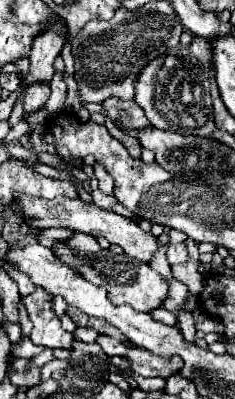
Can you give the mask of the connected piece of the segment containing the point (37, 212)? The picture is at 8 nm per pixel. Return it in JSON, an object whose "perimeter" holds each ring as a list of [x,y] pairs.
{"perimeter":[[[22,196],[22,200],[18,200],[18,202],[20,202],[20,210],[24,210],[24,220],[32,228],[70,228],[70,230],[78,230],[84,234],[92,234],[92,236],[104,236],[110,244],[118,244],[126,256],[140,260],[144,264],[150,264],[154,252],[160,248],[158,240],[150,232],[144,232],[136,222],[132,222],[124,216],[118,216],[110,210],[102,210],[94,204],[86,204],[80,198],[76,198],[76,200],[70,200],[70,198],[38,200],[36,198],[36,202],[32,202],[32,198]]]}

